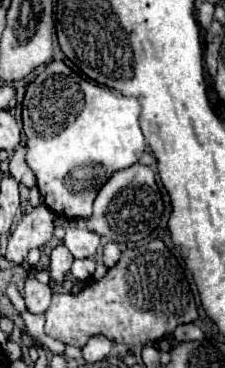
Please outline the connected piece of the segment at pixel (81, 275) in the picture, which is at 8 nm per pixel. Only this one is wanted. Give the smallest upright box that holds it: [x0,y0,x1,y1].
[70,258,96,282]

